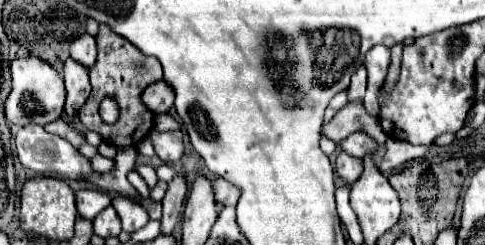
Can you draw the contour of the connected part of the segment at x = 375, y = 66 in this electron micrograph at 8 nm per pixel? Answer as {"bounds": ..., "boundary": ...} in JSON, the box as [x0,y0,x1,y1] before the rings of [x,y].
{"bounds":[364,45,390,115],"boundary":[[[376,45],[366,53],[366,69],[368,69],[368,89],[366,89],[366,97],[364,97],[364,105],[368,109],[368,113],[378,115],[380,105],[378,105],[378,97],[380,97],[380,85],[384,85],[386,81],[386,73],[388,73],[388,65],[390,65],[390,49],[384,45]]]}

